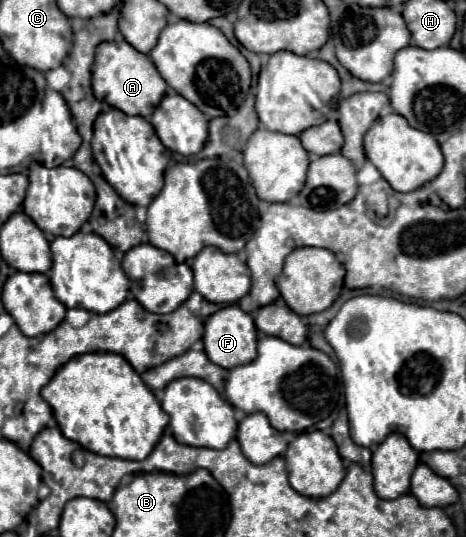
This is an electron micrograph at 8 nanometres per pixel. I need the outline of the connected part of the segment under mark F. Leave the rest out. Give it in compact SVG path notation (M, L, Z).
M238 305L222 307L220 311L212 313L204 323L204 351L208 359L224 369L232 369L244 363L250 363L256 357L256 327L252 315L244 313Z

